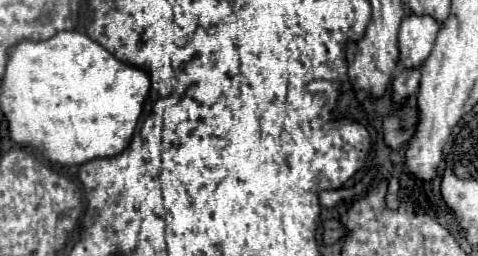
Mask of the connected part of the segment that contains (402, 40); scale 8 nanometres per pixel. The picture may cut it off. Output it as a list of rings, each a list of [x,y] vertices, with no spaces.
[[[407,16],[399,30],[399,64],[419,68],[431,54],[439,28],[439,22],[431,16]]]

